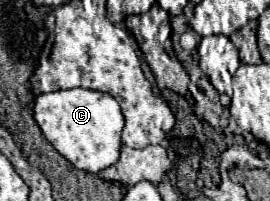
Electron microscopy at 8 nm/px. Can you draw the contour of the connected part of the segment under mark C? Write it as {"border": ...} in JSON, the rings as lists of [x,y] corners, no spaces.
{"border":[[[86,88],[40,94],[36,96],[34,118],[46,140],[80,170],[98,174],[100,170],[116,164],[120,158],[120,134],[124,128],[124,116],[120,104],[110,94]]]}

